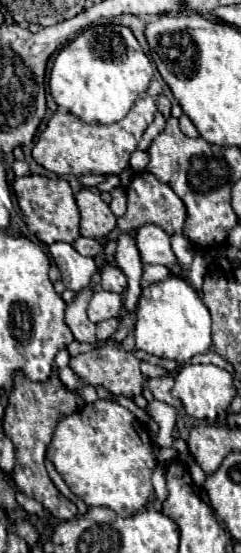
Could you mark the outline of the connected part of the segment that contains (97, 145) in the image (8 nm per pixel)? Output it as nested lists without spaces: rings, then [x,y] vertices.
[[[141,93],[129,113],[113,125],[89,125],[73,113],[57,111],[49,119],[45,131],[39,135],[33,149],[33,159],[57,175],[119,175],[129,167],[129,155],[137,149],[147,125],[153,123],[155,111],[155,99],[149,93]]]

